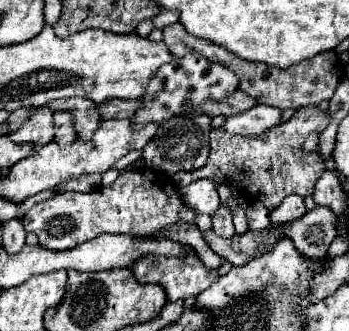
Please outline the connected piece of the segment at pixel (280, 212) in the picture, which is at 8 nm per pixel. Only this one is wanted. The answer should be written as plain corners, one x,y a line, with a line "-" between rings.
290,194
276,210
272,210
270,220
272,220
272,224
288,224
288,222
302,218
304,214
306,214
304,198
298,194

